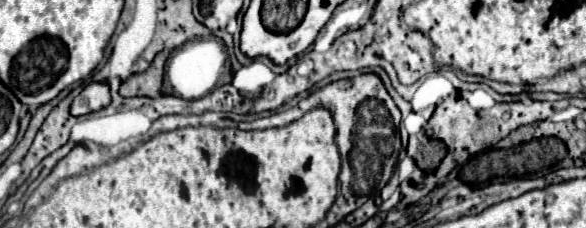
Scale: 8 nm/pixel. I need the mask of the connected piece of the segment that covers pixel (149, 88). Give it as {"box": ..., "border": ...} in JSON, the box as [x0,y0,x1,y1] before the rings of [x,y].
{"box":[119,52,169,98],"border":[[[159,52],[155,56],[155,60],[151,62],[151,66],[141,72],[141,74],[133,74],[129,76],[121,88],[119,88],[119,94],[123,98],[131,98],[131,96],[147,96],[147,98],[157,98],[159,90],[161,90],[161,78],[163,78],[163,66],[165,66],[165,60],[167,60],[169,52]]]}

